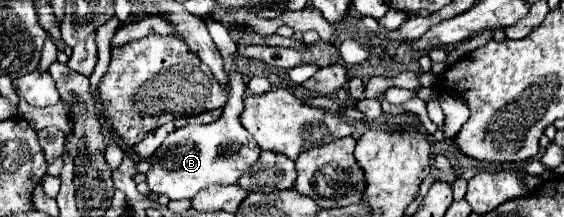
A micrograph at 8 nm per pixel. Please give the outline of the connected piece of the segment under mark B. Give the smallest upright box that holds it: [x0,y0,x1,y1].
[146,19,260,199]

